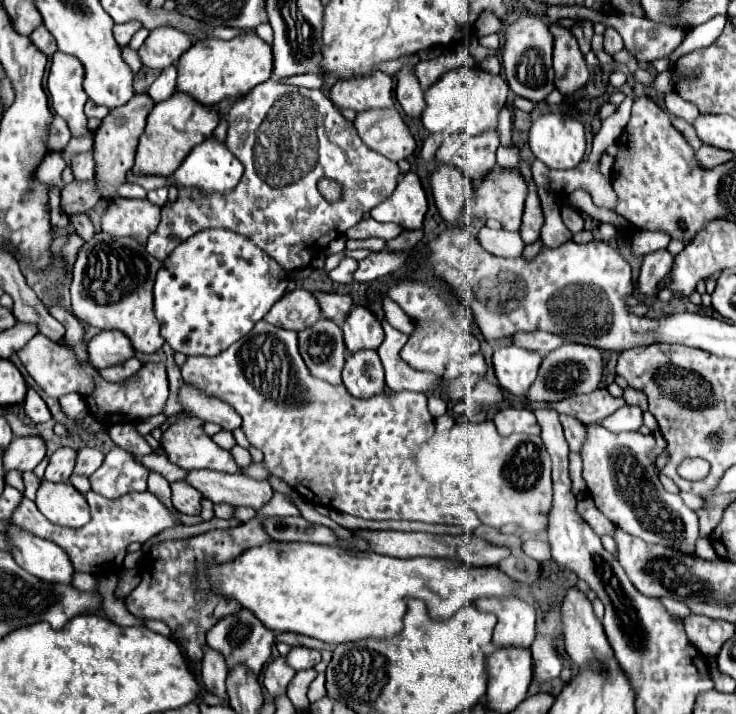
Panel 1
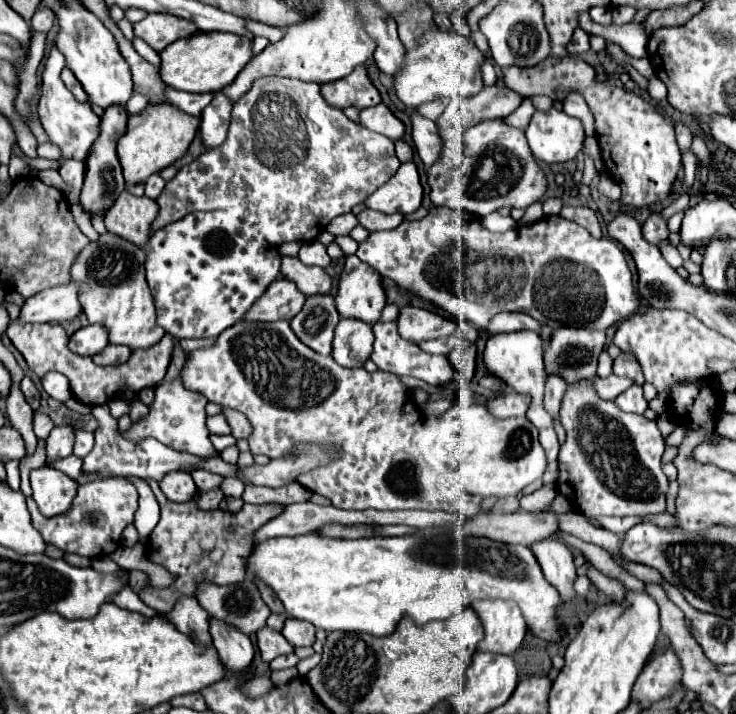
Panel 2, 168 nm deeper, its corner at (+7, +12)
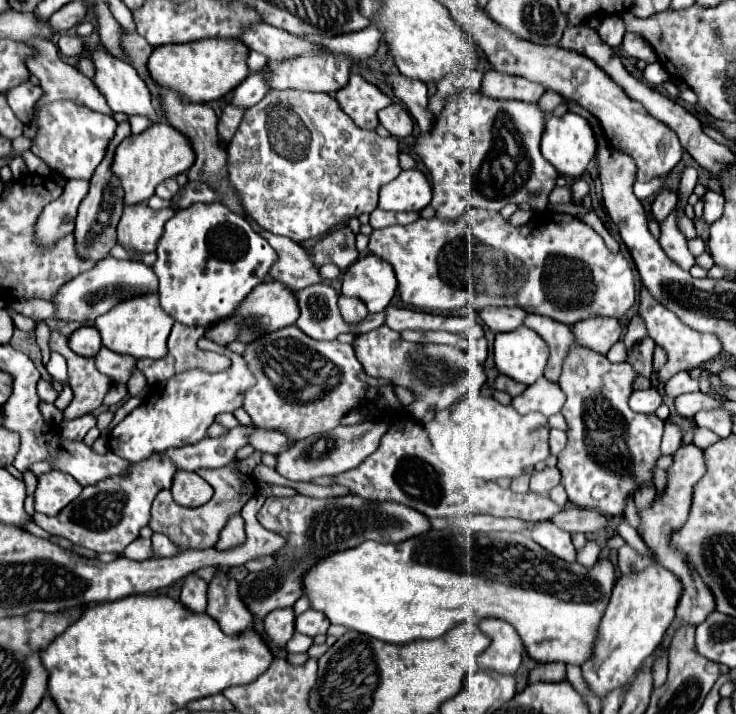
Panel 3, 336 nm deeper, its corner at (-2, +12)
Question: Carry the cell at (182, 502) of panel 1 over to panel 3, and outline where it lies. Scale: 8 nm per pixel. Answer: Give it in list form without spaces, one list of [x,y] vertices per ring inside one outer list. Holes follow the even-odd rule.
[[[178,470],[170,488],[174,502],[180,506],[202,506],[206,504],[214,490],[212,486],[202,480],[196,472],[186,472],[186,470]]]

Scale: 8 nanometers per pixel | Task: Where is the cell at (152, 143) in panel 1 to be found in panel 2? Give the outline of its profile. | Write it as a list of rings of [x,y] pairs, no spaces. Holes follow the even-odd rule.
[[[169,102],[147,104],[143,112],[129,116],[127,132],[121,136],[117,144],[117,156],[121,160],[125,182],[129,184],[145,182],[147,176],[179,160],[187,152],[189,144],[193,142],[197,128],[199,128],[199,118],[179,110]]]

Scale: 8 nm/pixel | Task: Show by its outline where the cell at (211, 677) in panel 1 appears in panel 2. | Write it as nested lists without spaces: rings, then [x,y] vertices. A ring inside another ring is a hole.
[[[197,598],[195,600],[179,600],[179,604],[175,604],[171,616],[167,616],[169,622],[175,624],[175,628],[183,634],[187,634],[195,644],[201,646],[213,646],[211,634],[209,634],[209,616],[207,612],[203,612],[203,608],[199,608]]]

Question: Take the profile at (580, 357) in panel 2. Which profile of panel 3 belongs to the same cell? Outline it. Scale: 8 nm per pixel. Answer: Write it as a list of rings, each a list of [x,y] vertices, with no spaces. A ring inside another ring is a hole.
[[[592,316],[588,320],[580,320],[572,326],[576,342],[580,346],[592,348],[594,352],[606,354],[614,342],[622,336],[622,326],[616,318],[608,316]]]

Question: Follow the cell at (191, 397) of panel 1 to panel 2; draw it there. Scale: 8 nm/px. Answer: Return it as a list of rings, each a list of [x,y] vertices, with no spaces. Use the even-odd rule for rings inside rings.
[[[223,408],[223,414],[227,416],[227,422],[231,426],[231,434],[241,440],[241,438],[249,438],[251,434],[251,424],[247,420],[247,416],[243,416],[239,410],[233,410],[233,408]]]

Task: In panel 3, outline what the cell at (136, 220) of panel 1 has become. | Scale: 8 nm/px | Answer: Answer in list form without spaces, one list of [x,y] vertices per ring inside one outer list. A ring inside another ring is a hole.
[[[148,204],[126,206],[118,222],[118,244],[140,254],[154,252],[164,234],[164,224],[172,216],[172,208],[152,210]]]

